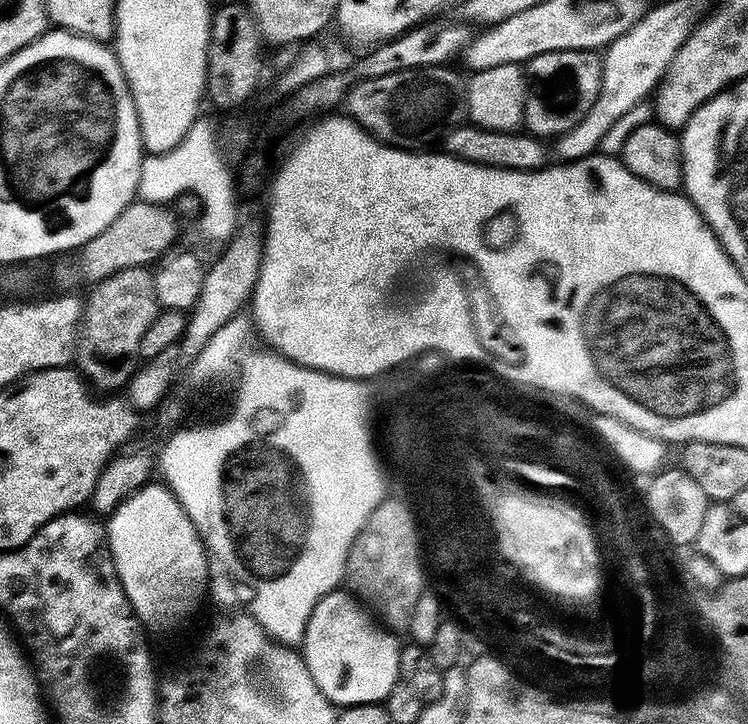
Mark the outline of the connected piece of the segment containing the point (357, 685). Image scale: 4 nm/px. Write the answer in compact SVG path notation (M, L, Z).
M347 591L329 592L324 599L319 600L314 606L302 641L302 655L314 682L318 682L318 690L322 690L322 694L326 694L326 698L336 706L383 702L390 694L390 690L394 690L394 686L400 679L398 658L402 644L391 635L395 636L387 627L377 623Z

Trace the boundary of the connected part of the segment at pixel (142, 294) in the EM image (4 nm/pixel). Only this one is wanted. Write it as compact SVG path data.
M148 268L118 270L110 278L95 281L91 288L92 293L84 300L84 319L76 338L74 364L93 389L112 394L123 389L136 373L142 337L162 309Z

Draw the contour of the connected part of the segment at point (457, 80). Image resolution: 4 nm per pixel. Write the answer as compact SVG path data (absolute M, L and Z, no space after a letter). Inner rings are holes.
M455 67L412 68L398 70L396 73L384 74L381 77L357 79L348 89L346 112L361 128L365 128L371 136L375 136L382 144L392 148L406 148L410 152L418 152L429 147L428 139L439 141L447 136L451 128L465 123L468 115L466 106L466 80L455 72Z

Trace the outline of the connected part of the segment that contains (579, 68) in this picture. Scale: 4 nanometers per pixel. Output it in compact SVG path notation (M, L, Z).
M554 50L538 54L524 68L524 123L533 136L555 138L570 126L578 126L594 106L600 89L602 60L595 51Z

